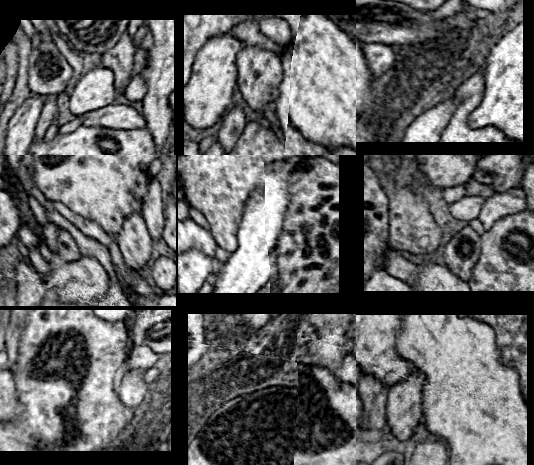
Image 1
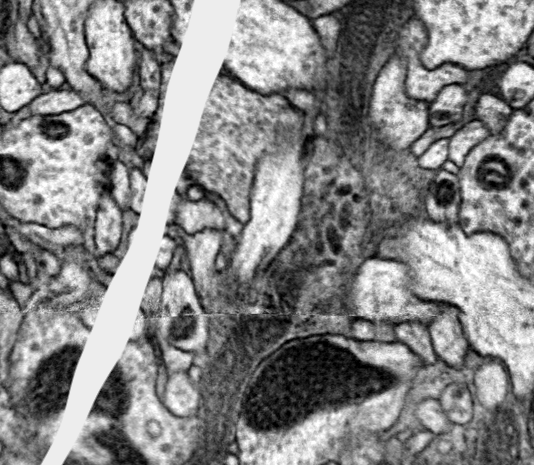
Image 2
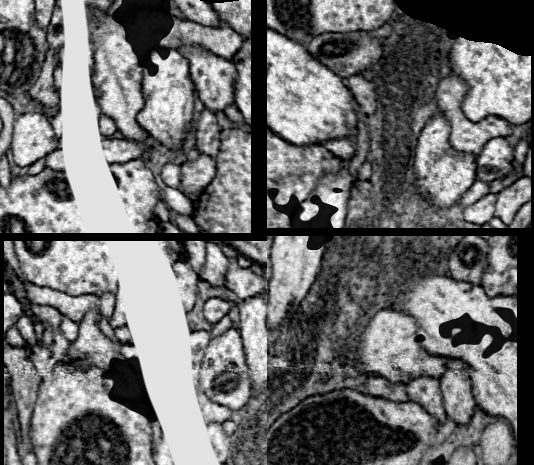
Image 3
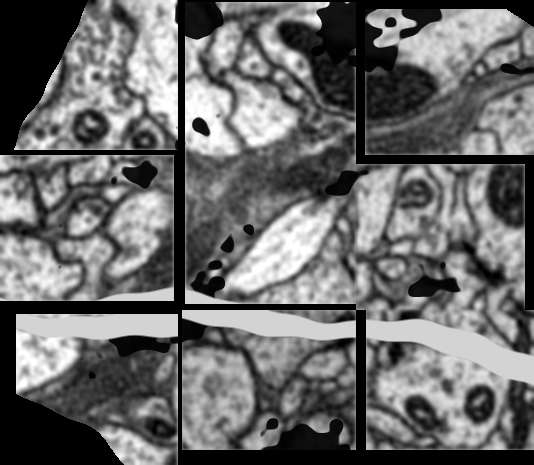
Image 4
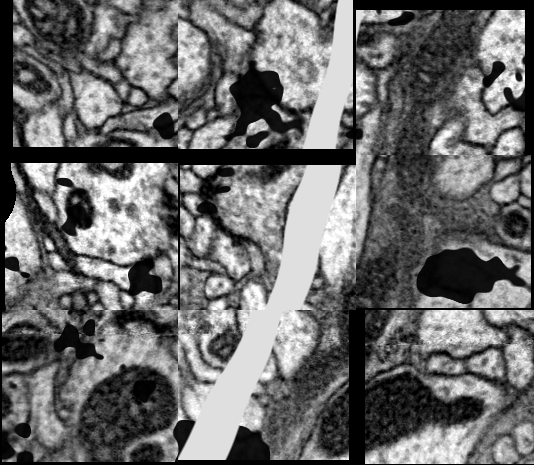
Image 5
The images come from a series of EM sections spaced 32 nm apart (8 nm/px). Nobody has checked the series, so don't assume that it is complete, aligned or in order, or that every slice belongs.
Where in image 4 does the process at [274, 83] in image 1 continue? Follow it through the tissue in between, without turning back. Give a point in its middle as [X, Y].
[262, 442]

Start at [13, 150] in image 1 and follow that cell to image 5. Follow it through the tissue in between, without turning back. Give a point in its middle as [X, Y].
[42, 132]

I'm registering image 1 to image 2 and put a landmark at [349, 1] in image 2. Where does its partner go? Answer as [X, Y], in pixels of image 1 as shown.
[413, 40]

